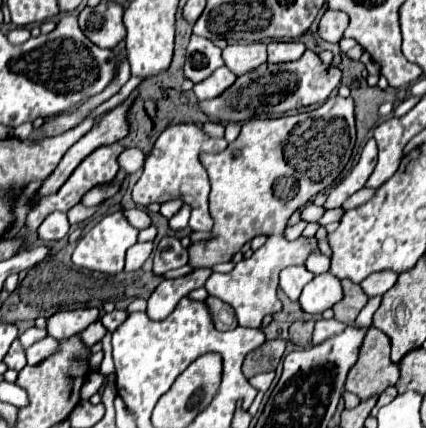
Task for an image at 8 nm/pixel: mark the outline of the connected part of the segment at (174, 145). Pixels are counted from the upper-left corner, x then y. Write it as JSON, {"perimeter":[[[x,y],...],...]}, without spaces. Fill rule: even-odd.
{"perimeter":[[[174,124],[168,126],[158,140],[154,142],[152,150],[146,156],[144,172],[132,190],[132,198],[140,206],[148,206],[150,202],[164,204],[168,200],[182,200],[184,204],[192,206],[190,228],[198,232],[208,232],[212,228],[212,218],[208,214],[208,192],[210,180],[208,172],[200,162],[202,152],[222,152],[228,146],[224,138],[210,138],[202,132],[196,124]]]}

